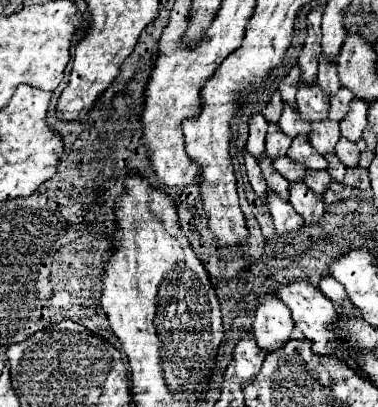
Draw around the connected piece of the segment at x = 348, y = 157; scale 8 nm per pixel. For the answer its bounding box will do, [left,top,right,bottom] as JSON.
[335,139,359,167]

